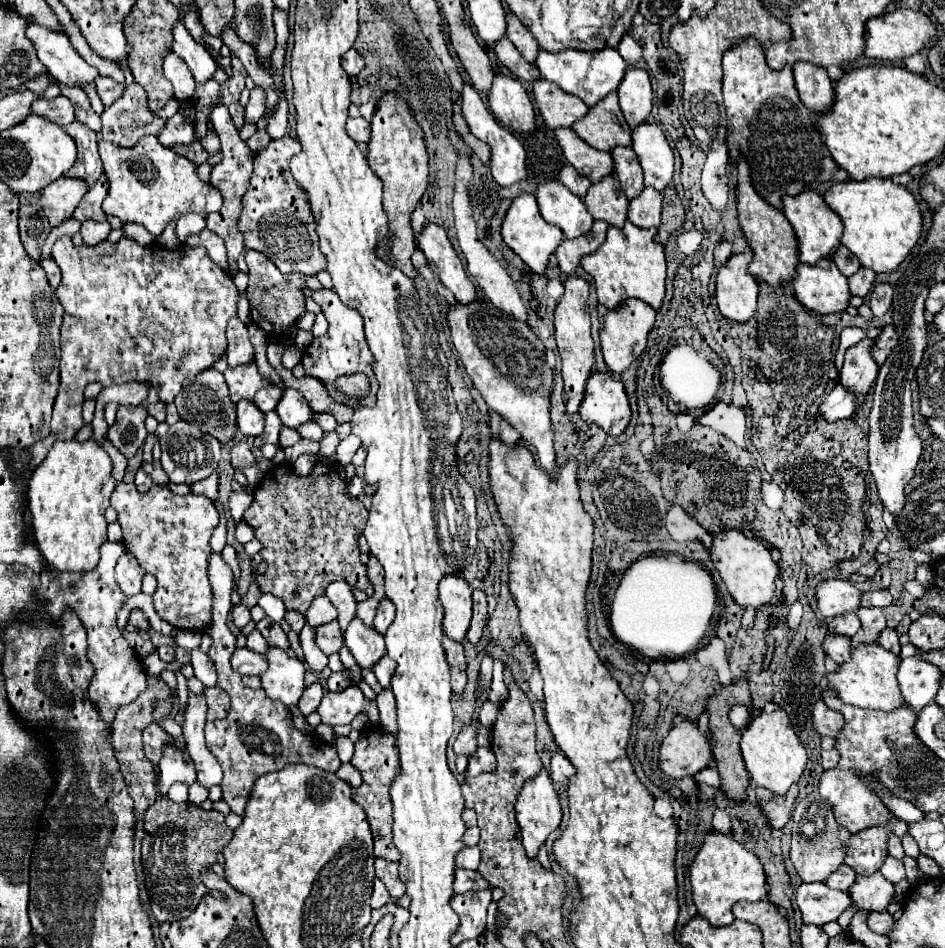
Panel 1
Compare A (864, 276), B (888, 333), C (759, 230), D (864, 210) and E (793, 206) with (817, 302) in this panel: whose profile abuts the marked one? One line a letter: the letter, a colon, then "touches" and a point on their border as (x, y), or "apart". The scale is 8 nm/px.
A: touches (848, 286)
B: apart
C: touches (795, 274)
D: apart
E: touches (816, 261)

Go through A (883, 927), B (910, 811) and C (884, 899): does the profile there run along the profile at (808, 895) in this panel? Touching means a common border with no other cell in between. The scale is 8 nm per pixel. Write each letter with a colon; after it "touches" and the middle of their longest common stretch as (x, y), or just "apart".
A: apart
B: apart
C: touches (850, 896)

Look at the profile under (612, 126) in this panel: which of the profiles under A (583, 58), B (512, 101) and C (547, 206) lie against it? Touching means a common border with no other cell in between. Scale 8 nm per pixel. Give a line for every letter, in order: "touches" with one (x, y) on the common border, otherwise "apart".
A: touches (602, 99)
B: apart
C: apart

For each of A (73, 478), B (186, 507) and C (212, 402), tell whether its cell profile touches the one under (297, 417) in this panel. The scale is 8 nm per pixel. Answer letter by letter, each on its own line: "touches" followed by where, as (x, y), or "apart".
A: apart
B: apart
C: apart

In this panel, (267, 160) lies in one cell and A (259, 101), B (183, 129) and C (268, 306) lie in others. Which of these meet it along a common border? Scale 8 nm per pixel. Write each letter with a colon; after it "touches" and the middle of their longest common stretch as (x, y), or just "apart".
A: apart
B: apart
C: touches (275, 264)

